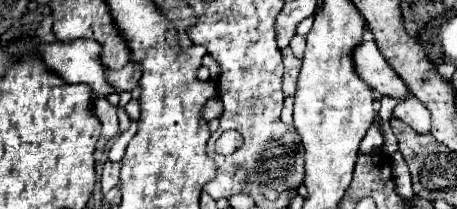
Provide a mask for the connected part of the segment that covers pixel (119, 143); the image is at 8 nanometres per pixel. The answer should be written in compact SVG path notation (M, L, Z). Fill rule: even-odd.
M132 122L130 130L122 132L122 134L114 140L114 144L112 144L110 152L108 152L110 160L120 160L120 158L122 158L122 154L124 154L124 150L126 150L126 144L132 140L132 136L134 136L134 134L136 134L136 122Z

